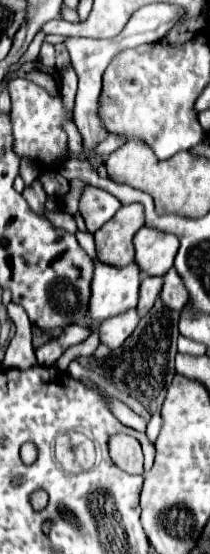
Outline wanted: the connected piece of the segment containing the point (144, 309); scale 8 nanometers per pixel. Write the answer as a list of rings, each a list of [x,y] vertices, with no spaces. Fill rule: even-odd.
[[[144,277],[142,285],[140,285],[140,297],[138,297],[138,305],[136,311],[140,317],[144,317],[148,313],[148,309],[154,305],[154,301],[160,295],[162,289],[162,277]]]

